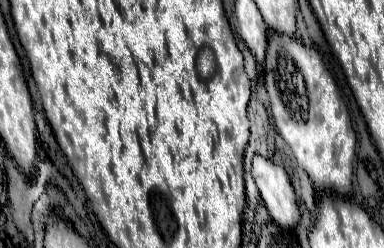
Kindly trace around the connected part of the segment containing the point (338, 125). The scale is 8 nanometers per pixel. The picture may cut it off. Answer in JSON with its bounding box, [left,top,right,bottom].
[264,33,356,197]

